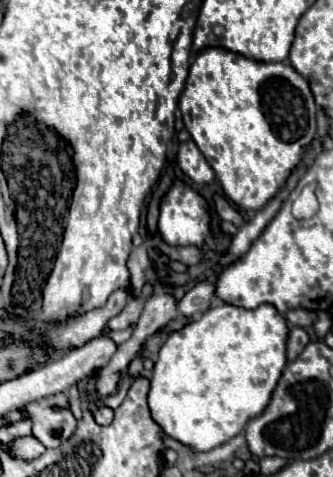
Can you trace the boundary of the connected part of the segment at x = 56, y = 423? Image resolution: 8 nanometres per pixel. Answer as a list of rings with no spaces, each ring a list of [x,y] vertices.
[[[55,393],[51,397],[43,397],[39,401],[27,403],[23,409],[17,411],[21,421],[23,421],[23,411],[27,411],[33,423],[33,435],[45,447],[59,447],[59,443],[63,443],[73,435],[77,425],[69,409],[69,397],[65,393]]]

